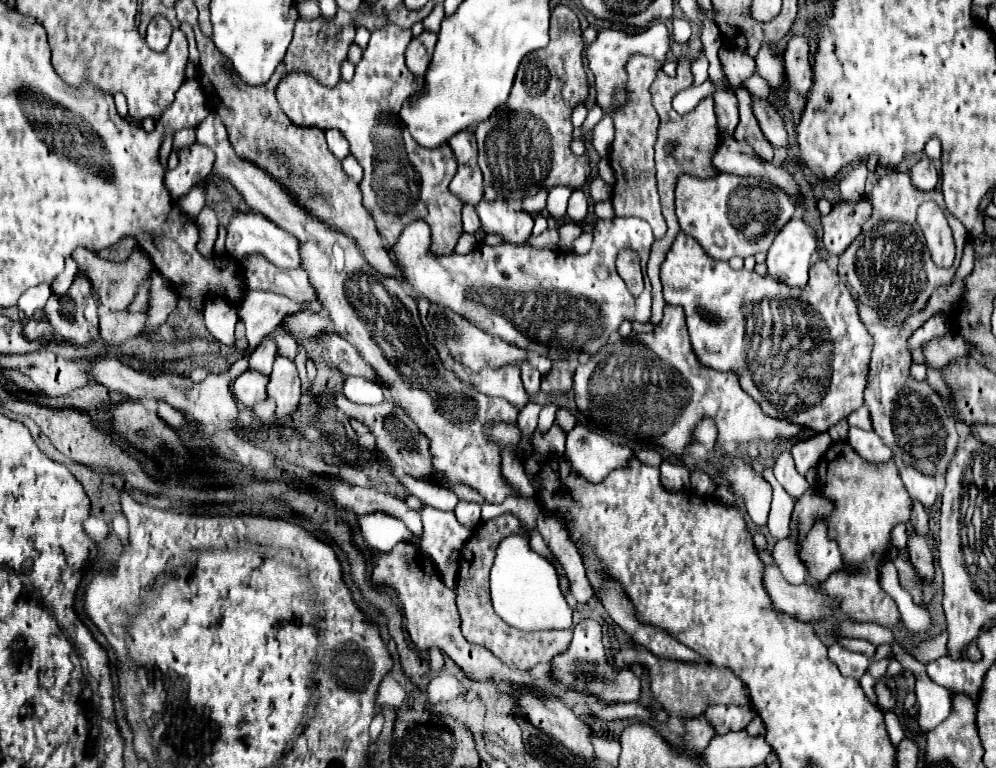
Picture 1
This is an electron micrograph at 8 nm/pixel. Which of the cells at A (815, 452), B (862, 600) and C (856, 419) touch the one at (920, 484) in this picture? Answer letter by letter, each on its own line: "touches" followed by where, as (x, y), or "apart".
A: apart
B: touches (904, 485)
C: apart

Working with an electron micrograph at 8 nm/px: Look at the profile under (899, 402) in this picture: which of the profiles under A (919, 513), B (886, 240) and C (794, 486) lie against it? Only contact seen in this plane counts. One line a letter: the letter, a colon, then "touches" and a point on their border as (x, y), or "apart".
A: apart
B: touches (935, 290)
C: apart

